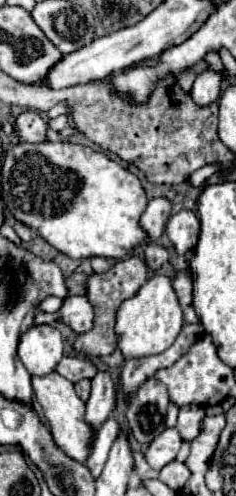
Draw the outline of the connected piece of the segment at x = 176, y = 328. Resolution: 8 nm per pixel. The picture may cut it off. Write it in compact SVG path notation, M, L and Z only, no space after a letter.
M163 275L151 277L133 297L125 299L117 311L117 349L123 353L125 359L139 359L163 353L169 349L183 327L183 313L173 291L171 279Z

